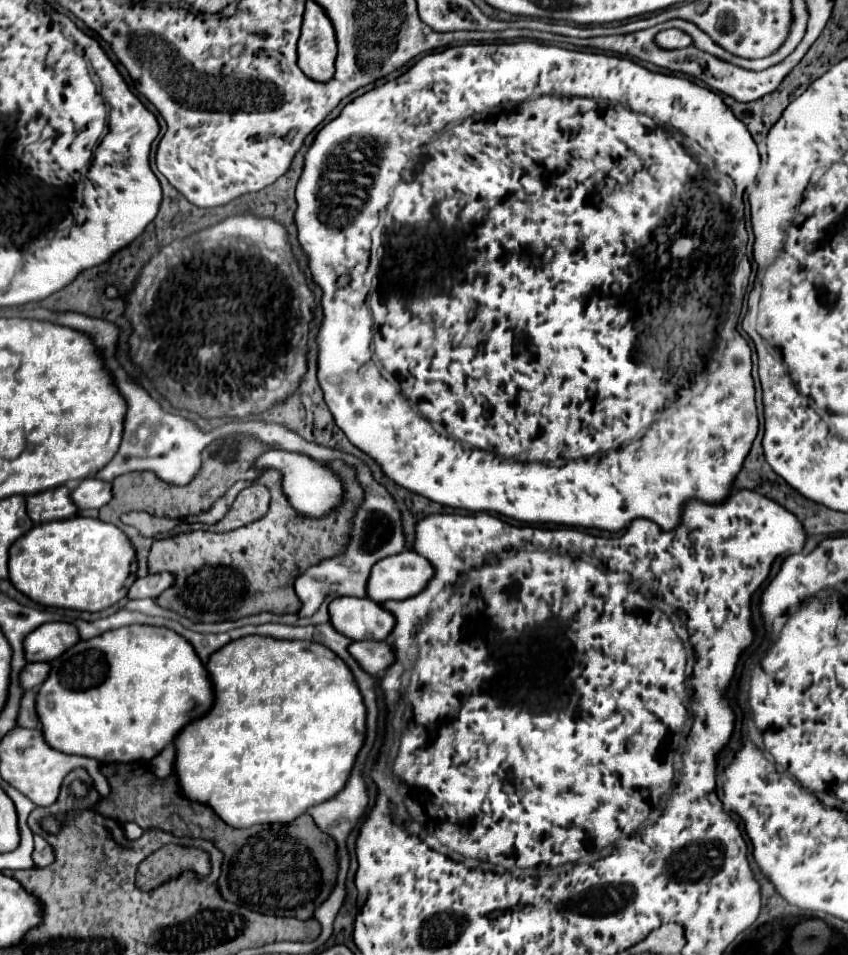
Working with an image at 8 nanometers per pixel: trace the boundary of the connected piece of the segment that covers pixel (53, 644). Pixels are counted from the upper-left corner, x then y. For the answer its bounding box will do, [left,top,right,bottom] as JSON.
[25,623,79,661]

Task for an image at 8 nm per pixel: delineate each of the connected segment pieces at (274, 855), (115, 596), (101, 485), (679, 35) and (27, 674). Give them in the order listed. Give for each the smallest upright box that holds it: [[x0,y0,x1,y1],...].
[[97,763,339,919],[9,517,137,611],[71,477,113,509],[655,29,693,49],[21,663,51,689]]

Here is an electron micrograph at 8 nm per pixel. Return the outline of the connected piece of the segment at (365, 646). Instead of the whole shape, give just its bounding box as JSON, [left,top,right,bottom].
[349,641,395,675]

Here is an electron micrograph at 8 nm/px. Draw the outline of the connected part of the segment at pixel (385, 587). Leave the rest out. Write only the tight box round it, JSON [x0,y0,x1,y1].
[367,549,433,603]

